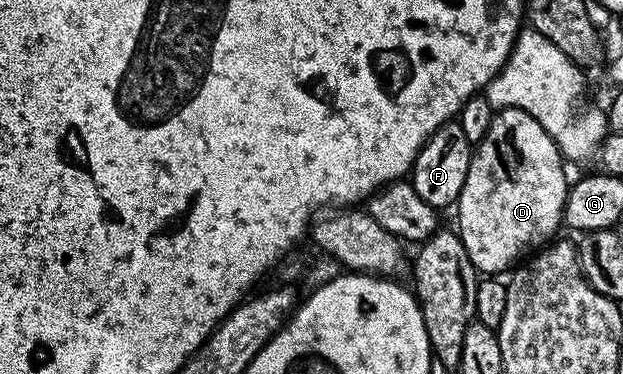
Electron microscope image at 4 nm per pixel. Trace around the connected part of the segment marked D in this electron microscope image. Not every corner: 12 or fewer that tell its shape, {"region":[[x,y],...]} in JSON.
{"region":[[493,116],[458,202],[477,274],[557,236],[570,180],[538,119]]}

